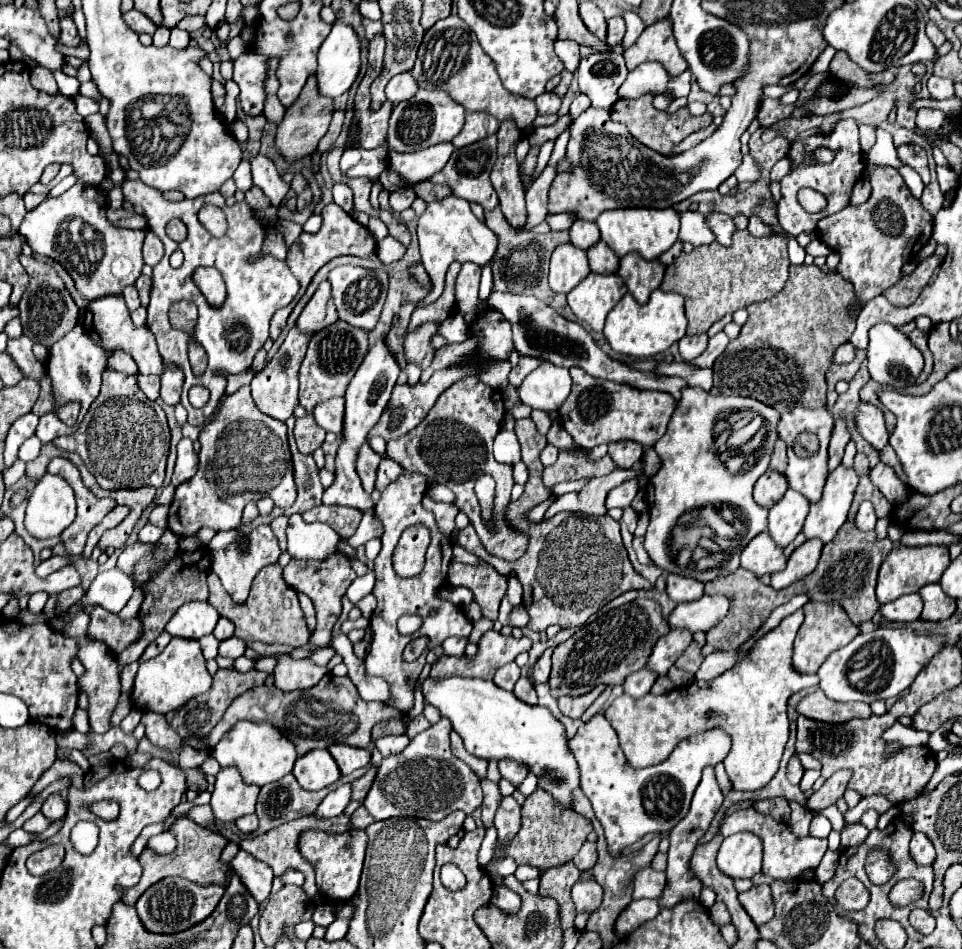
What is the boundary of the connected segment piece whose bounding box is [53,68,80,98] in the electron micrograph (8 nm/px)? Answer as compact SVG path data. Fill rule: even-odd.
M62 69L54 71L54 76L56 77L56 82L61 93L65 96L73 98L79 93L80 83L76 77L70 77L62 72Z

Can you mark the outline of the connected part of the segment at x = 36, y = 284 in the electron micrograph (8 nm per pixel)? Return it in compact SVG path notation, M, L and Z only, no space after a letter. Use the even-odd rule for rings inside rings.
M20 254L20 262L30 276L30 284L28 284L28 288L22 294L22 300L18 304L22 326L20 326L18 318L12 318L6 324L4 332L8 334L8 338L18 338L18 336L22 336L22 328L24 328L24 336L28 336L30 340L44 344L48 348L48 346L56 344L62 336L66 336L76 326L78 306L74 304L72 296L68 294L62 278L56 274L56 270L50 264L46 264L42 260L34 260L34 258L24 256L24 254Z

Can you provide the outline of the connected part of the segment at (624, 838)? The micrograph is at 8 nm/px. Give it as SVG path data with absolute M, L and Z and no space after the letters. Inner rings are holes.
M598 714L578 728L576 736L568 742L568 748L576 756L580 788L592 802L594 814L604 828L610 854L620 856L622 848L638 842L644 834L670 832L688 814L702 768L724 760L730 750L730 736L722 728L688 736L662 764L636 770L624 758L614 728L602 714Z

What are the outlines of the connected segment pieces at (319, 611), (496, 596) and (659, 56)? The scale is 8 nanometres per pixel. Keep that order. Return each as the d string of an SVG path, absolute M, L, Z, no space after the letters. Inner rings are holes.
M342 552L328 556L328 560L296 560L296 558L292 558L288 562L288 566L284 568L284 582L290 588L294 588L296 592L304 592L314 602L318 626L310 638L312 646L326 646L330 642L332 628L338 622L338 616L342 612L342 596L346 594L346 590L354 582L354 578L356 578L356 572L352 570L348 558Z
M452 560L448 570L448 584L472 590L474 600L482 606L482 614L490 620L498 618L498 606L506 594L506 582L508 578L488 564L474 568Z
M668 18L646 26L640 38L622 54L628 70L634 70L638 64L646 60L660 62L672 76L678 76L688 68L688 62L682 58L676 46L676 40L672 34L672 22Z

